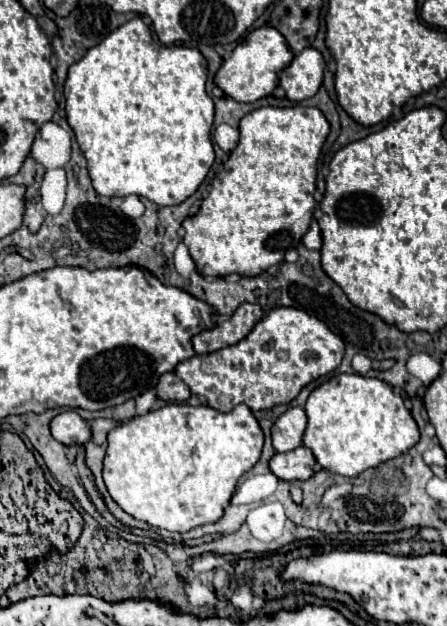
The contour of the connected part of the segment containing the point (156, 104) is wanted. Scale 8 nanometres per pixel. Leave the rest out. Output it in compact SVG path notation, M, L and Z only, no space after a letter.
M136 16L130 22L126 22L124 26L120 26L118 30L114 30L112 34L108 34L98 46L90 48L86 52L86 56L72 64L68 70L68 78L64 84L64 96L66 96L66 118L68 124L72 126L76 140L80 144L80 150L88 162L88 172L92 178L92 186L96 188L96 192L100 192L102 196L142 196L148 198L160 206L174 206L184 202L190 194L194 194L198 190L198 186L204 182L210 166L214 164L214 146L212 146L212 124L214 124L214 102L212 98L206 94L206 78L208 78L208 70L206 70L206 58L196 50L196 48L188 48L188 46L164 46L160 42L156 42L152 38L150 28Z

